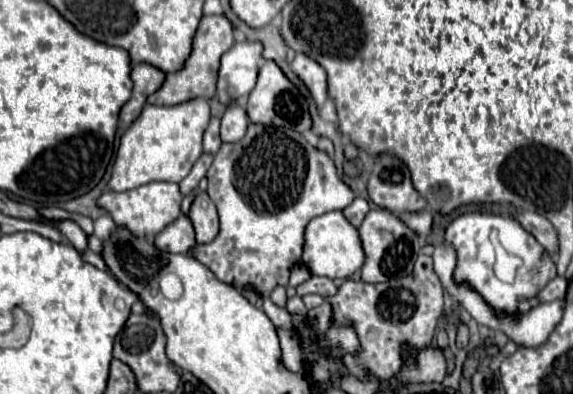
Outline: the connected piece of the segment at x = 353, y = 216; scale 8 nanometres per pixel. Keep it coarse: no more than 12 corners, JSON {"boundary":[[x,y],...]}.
{"boundary":[[355,198],[343,208],[347,218],[355,228],[363,222],[369,204],[363,198]]}

